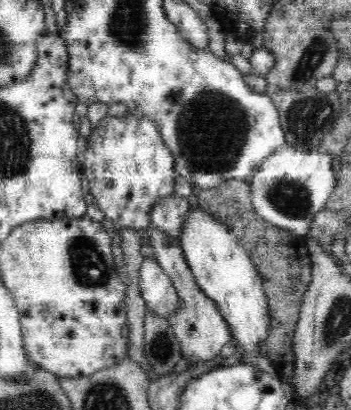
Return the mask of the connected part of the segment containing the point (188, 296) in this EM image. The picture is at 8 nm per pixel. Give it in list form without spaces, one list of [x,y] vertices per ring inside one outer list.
[[[154,227],[150,228],[148,239],[152,246],[152,257],[161,264],[161,268],[170,276],[173,287],[179,296],[179,305],[170,313],[168,321],[174,330],[174,336],[180,341],[182,357],[188,359],[191,362],[190,365],[198,363],[198,361],[214,359],[220,354],[222,347],[231,343],[230,327],[228,327],[226,319],[222,317],[218,304],[208,298],[195,284],[195,278],[177,239],[166,237],[166,234],[159,233]]]

